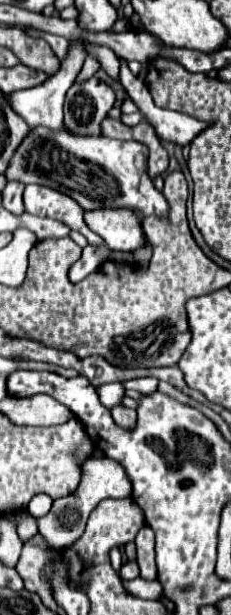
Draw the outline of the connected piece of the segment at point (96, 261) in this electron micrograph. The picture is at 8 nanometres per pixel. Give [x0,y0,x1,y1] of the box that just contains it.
[69,245,110,282]

